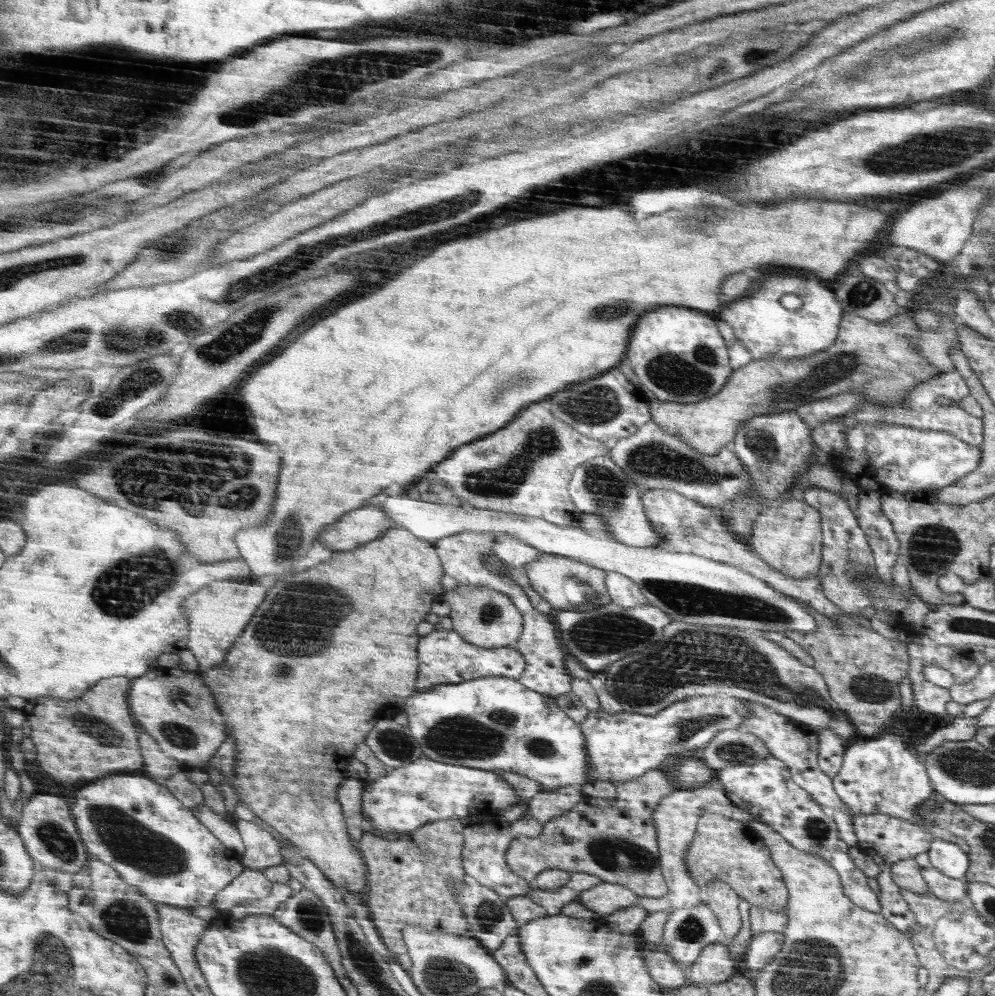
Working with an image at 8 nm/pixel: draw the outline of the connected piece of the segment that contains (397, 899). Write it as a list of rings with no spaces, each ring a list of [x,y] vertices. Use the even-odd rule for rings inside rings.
[[[451,818],[428,822],[412,832],[398,832],[396,841],[364,832],[362,840],[356,842],[368,870],[364,905],[390,954],[408,953],[403,942],[403,930],[407,926],[418,925],[424,931],[440,930],[465,936],[470,931],[471,924],[464,919],[463,907],[449,890],[449,886],[457,886],[457,882],[466,879],[462,857],[464,829],[458,818]]]

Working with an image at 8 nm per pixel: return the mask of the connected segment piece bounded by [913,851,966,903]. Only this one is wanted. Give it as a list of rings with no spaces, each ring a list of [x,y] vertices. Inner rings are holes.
[[[928,851],[916,855],[913,859],[916,860],[920,875],[931,894],[947,902],[966,902],[964,880],[950,878],[945,876],[943,872],[933,868],[929,860]]]

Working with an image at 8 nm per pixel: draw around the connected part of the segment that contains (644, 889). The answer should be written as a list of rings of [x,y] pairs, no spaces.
[[[652,769],[644,776],[630,781],[611,782],[616,786],[616,799],[583,798],[570,811],[543,823],[543,832],[538,836],[519,836],[507,850],[510,870],[520,878],[532,881],[543,871],[558,869],[569,873],[579,872],[595,875],[605,882],[618,884],[633,890],[639,897],[663,898],[670,893],[669,884],[662,874],[662,856],[659,850],[659,832],[655,822],[655,810],[660,801],[676,792],[675,784],[663,769]]]

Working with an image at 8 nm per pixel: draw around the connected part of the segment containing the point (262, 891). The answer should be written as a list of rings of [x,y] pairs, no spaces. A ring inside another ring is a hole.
[[[245,868],[236,881],[215,899],[214,906],[230,915],[232,908],[240,903],[268,897],[271,887],[272,882],[263,875],[263,871]]]

